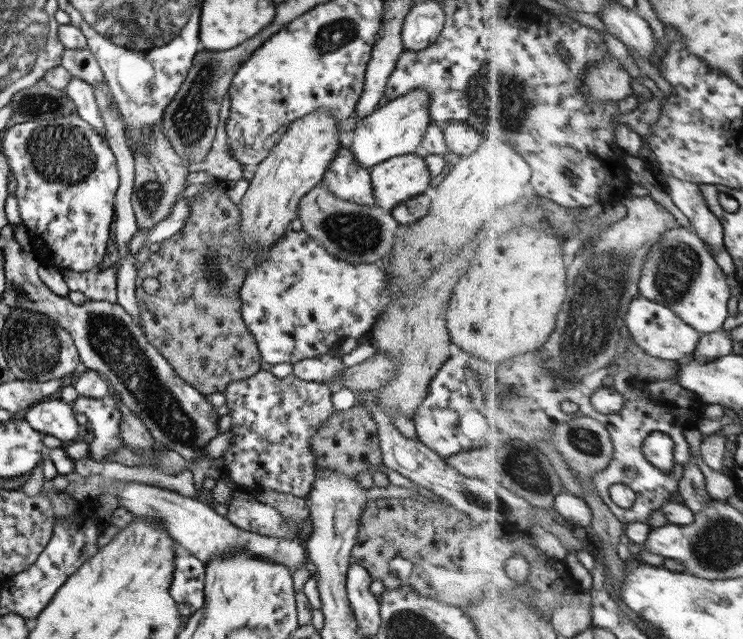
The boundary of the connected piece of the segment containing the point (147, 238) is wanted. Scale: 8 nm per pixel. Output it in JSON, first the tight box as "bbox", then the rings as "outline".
{"bbox":[128,199,188,258],"outline":[[[185,199],[175,202],[170,210],[170,214],[151,226],[150,230],[138,230],[138,232],[128,241],[128,254],[135,258],[138,251],[141,251],[145,244],[161,243],[177,233],[188,218],[188,201]]]}

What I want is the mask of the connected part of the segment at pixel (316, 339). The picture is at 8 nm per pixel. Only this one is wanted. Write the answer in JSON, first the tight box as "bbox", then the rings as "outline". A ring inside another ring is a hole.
{"bbox":[239,228,391,364],"outline":[[[287,228],[264,254],[263,262],[248,270],[239,288],[241,318],[253,336],[263,362],[293,364],[304,358],[316,357],[337,348],[347,338],[358,339],[368,334],[377,316],[391,300],[389,280],[381,264],[350,264],[334,258],[305,232]]]}

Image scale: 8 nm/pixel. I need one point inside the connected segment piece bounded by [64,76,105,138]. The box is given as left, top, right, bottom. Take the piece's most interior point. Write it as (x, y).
(81, 93)

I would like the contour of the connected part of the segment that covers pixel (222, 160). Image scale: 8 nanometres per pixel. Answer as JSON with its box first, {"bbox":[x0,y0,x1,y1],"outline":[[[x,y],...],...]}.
{"bbox":[187,92,241,181],"outline":[[[228,92],[223,96],[221,108],[219,108],[219,122],[215,128],[213,143],[209,147],[207,156],[203,160],[187,164],[189,172],[206,172],[208,175],[222,179],[223,181],[241,179],[241,164],[228,153],[227,134],[225,130],[225,117],[229,112]]]}

